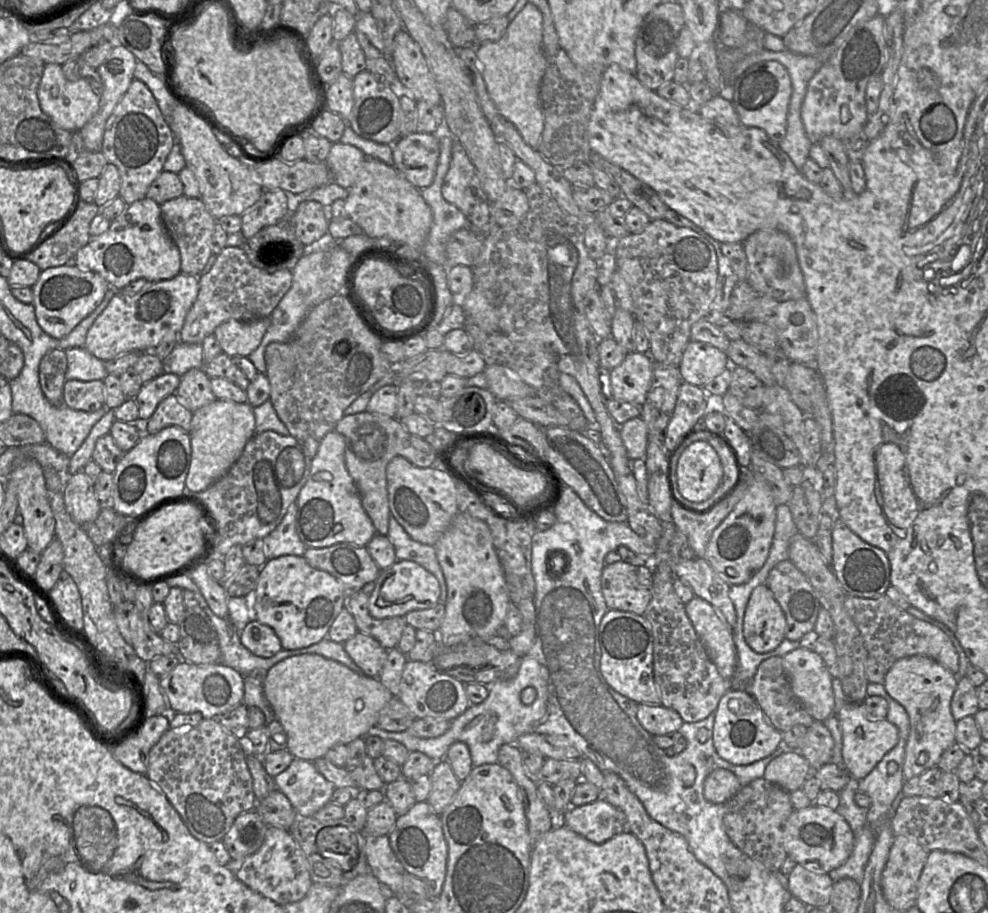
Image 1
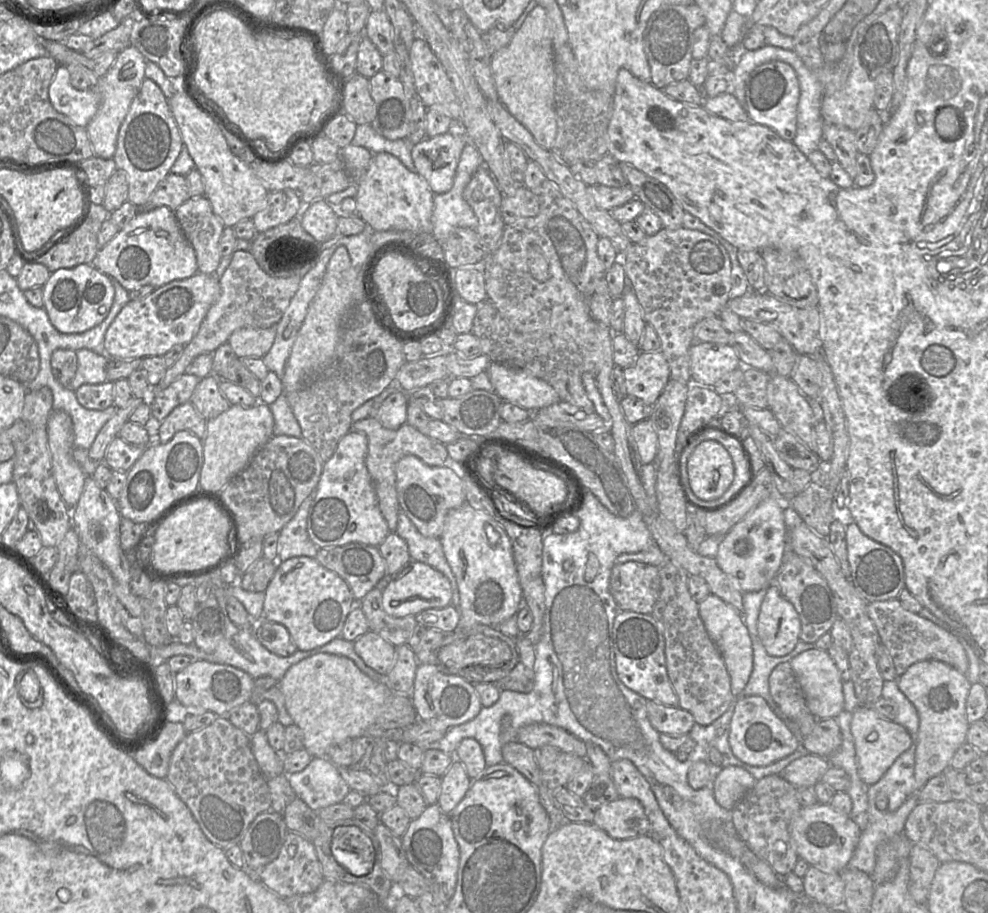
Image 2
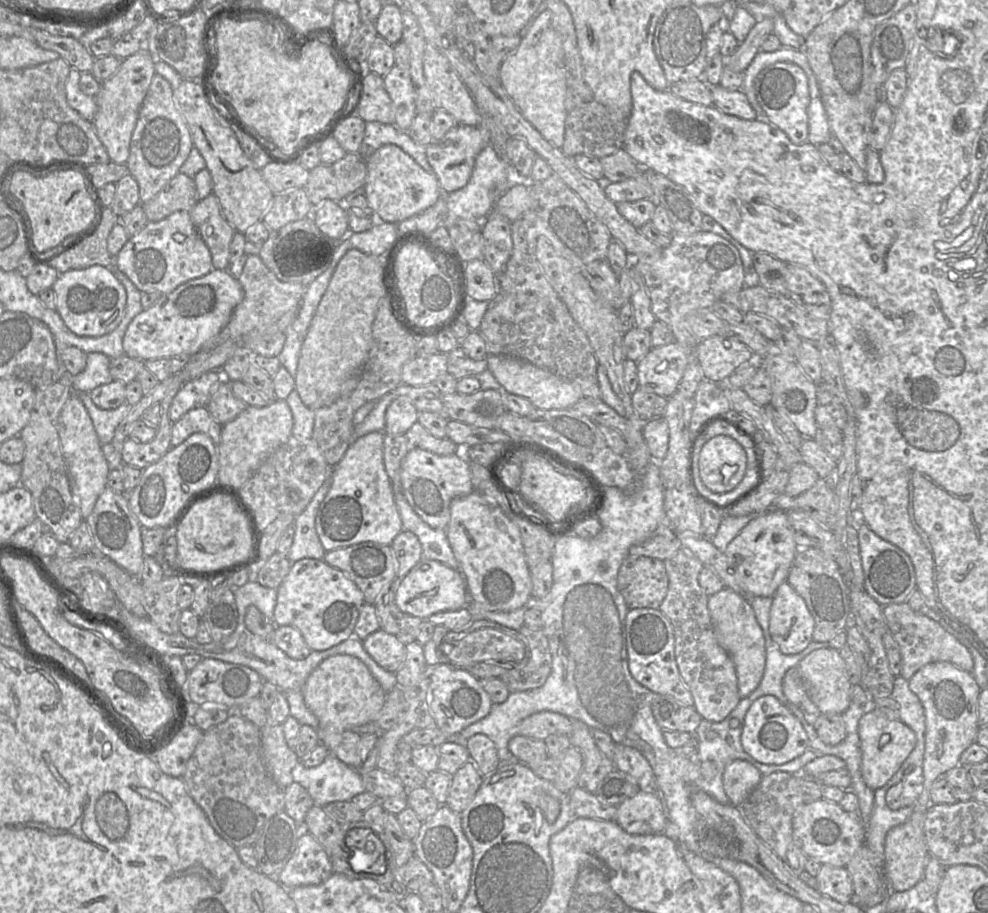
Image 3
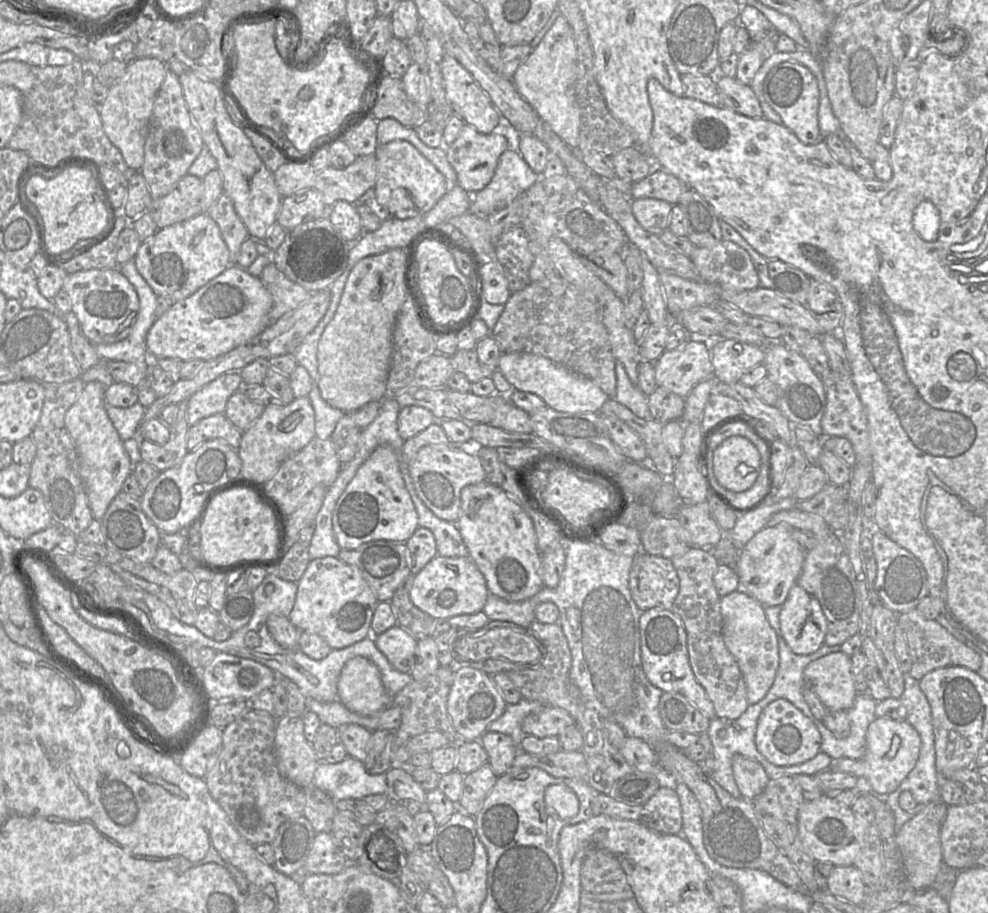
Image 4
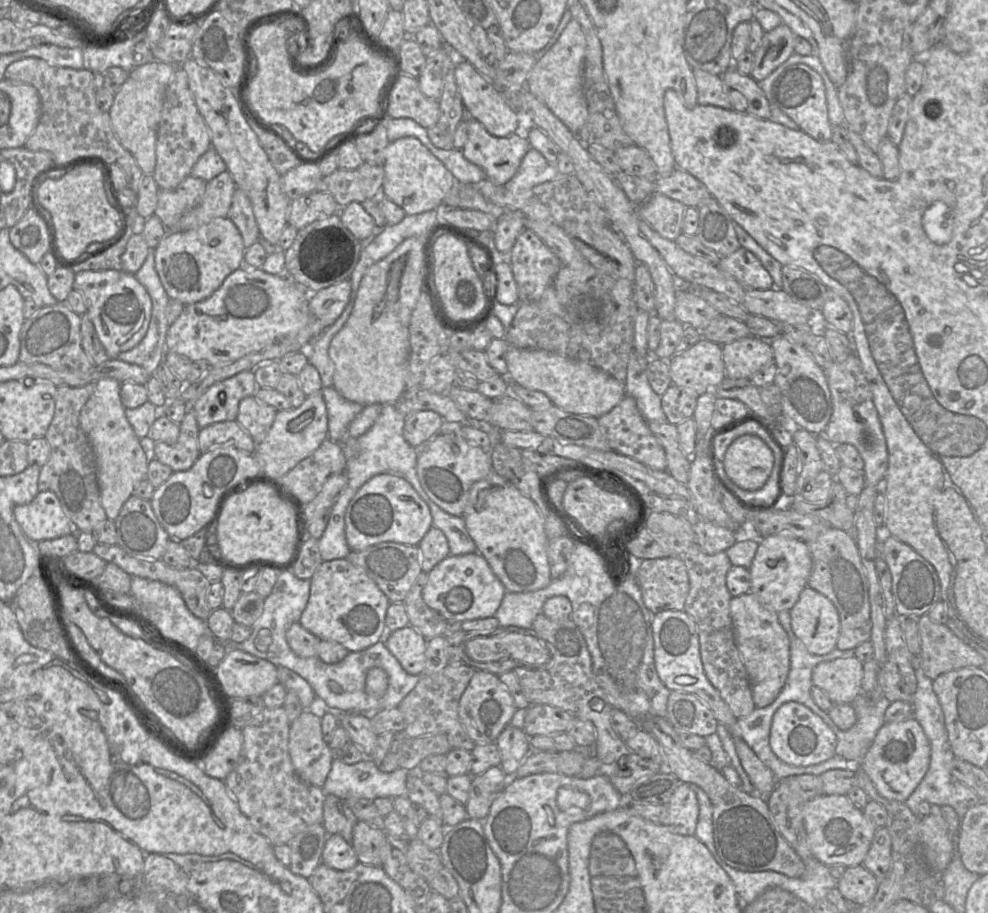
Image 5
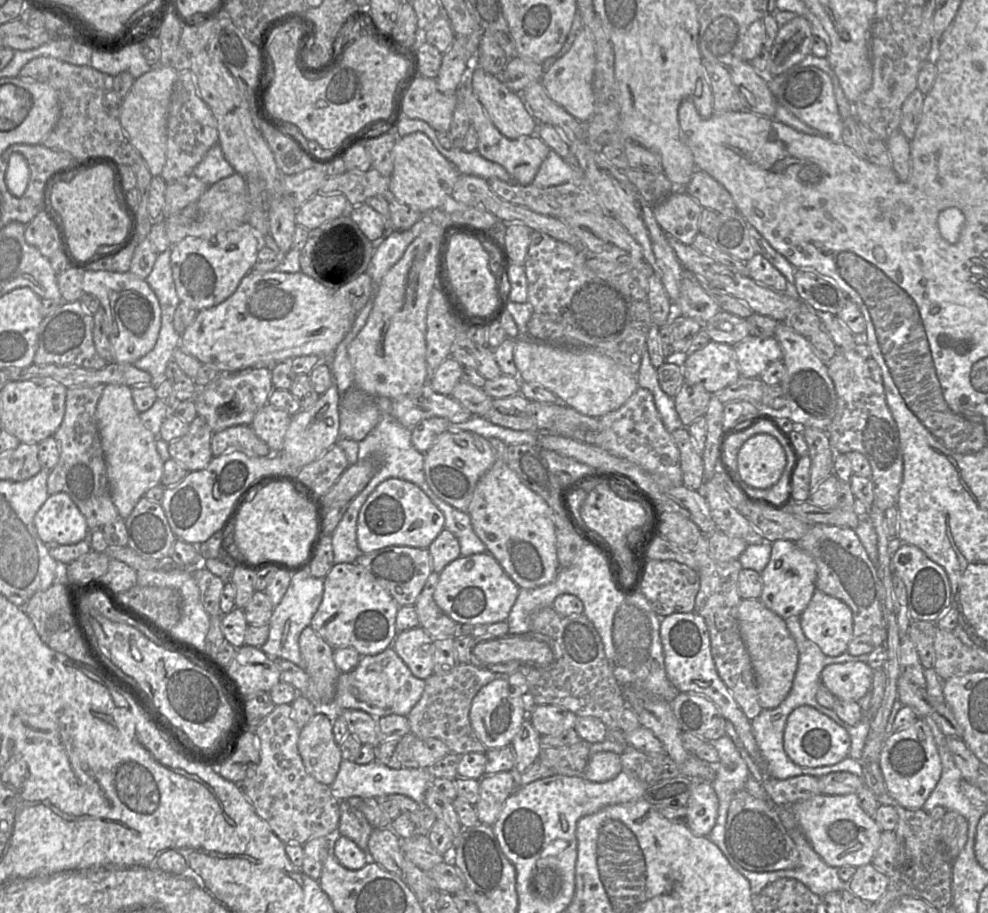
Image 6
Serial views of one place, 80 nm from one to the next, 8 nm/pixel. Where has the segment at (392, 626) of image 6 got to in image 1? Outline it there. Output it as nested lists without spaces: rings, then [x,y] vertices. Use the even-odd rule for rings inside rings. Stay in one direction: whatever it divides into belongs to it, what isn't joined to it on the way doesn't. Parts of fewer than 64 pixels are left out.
[[[294,555],[267,560],[261,566],[254,592],[256,620],[275,631],[284,650],[305,648],[327,638],[347,598],[335,577],[314,568],[303,556]]]

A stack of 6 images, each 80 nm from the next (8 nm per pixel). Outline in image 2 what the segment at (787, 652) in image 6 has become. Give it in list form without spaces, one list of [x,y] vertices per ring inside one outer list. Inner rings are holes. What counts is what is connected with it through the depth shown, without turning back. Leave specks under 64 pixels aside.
[[[715,595],[699,602],[699,615],[704,627],[719,650],[731,679],[732,694],[738,696],[747,685],[753,669],[753,643],[742,612]]]

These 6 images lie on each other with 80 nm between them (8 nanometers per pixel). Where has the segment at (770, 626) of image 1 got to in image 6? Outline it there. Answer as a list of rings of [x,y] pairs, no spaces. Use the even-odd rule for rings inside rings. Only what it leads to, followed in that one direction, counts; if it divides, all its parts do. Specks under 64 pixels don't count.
[[[817,590],[799,616],[805,636],[827,656],[846,652],[853,634],[853,616],[842,601]]]

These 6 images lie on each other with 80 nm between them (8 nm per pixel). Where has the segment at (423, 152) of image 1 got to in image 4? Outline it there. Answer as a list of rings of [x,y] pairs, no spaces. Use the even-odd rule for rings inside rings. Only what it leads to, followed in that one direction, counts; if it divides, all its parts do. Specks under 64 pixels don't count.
[[[466,124],[456,140],[444,146],[449,163],[456,172],[455,183],[464,190],[475,193],[485,188],[493,178],[499,159],[510,149],[508,139],[500,134],[485,134]]]

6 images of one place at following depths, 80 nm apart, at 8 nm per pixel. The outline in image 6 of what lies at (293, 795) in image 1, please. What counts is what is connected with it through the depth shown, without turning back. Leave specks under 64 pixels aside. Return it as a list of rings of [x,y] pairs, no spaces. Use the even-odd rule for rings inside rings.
[[[342,760],[334,782],[330,785],[331,792],[339,801],[352,797],[383,798],[392,794],[401,794],[424,805],[425,792],[431,787],[434,777],[426,768],[392,769],[377,761],[359,765],[349,760]]]

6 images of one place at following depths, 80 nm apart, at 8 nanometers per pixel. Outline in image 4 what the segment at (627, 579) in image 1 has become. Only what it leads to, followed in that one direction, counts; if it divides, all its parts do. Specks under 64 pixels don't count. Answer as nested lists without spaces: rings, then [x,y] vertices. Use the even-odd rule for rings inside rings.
[[[637,555],[629,574],[629,589],[637,607],[643,612],[653,608],[671,610],[679,592],[679,578],[672,561],[660,556]]]

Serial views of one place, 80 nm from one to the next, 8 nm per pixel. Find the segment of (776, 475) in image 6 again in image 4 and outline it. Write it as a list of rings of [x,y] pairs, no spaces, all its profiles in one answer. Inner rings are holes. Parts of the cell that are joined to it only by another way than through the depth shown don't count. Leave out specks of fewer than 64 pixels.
[[[744,436],[725,439],[712,453],[712,473],[717,483],[731,492],[743,492],[756,482],[761,459],[755,445]]]

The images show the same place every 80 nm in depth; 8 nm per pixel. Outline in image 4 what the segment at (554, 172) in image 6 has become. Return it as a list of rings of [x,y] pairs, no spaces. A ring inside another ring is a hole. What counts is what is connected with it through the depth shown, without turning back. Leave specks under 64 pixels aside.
[[[507,150],[499,159],[495,174],[482,190],[472,193],[468,212],[488,216],[505,207],[542,177],[532,170],[518,151]]]

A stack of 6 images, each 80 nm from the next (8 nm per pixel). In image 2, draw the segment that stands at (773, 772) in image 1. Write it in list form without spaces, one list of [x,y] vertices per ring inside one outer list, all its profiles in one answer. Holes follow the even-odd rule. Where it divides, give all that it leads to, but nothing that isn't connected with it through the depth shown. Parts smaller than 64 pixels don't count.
[[[808,754],[792,761],[780,776],[797,789],[813,787],[831,766],[828,758]]]

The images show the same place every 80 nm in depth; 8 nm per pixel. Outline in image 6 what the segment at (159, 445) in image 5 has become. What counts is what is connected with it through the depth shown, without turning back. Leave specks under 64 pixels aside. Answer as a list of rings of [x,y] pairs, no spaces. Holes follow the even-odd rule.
[[[197,416],[190,422],[186,435],[167,443],[169,459],[175,460],[189,472],[204,469],[214,457],[211,451],[213,434],[205,419]]]

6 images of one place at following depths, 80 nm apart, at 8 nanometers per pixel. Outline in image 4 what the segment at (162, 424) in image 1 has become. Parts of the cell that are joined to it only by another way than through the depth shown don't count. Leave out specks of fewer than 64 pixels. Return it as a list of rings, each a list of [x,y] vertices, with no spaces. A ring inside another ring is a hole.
[[[223,414],[211,415],[190,425],[187,434],[187,446],[189,451],[192,451],[205,442],[221,441],[237,449],[242,432]]]

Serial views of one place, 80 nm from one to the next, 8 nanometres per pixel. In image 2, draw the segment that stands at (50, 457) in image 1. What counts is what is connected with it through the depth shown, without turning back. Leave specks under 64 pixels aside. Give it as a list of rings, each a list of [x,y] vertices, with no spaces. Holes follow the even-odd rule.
[[[53,411],[47,427],[55,483],[63,501],[73,507],[81,496],[88,475],[73,457],[72,419],[64,411]]]

